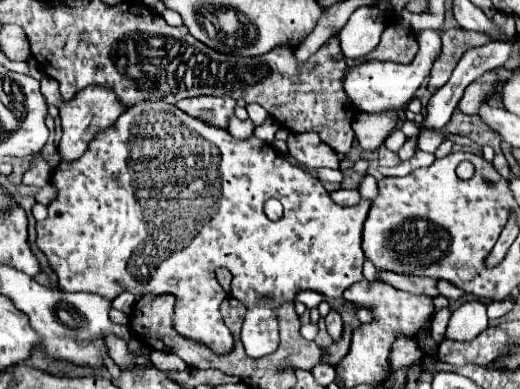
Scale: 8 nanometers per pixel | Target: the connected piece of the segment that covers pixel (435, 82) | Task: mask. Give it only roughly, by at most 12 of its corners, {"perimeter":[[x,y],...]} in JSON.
{"perimeter":[[462,28],[442,32],[428,90],[442,88],[466,50],[492,38]]}

